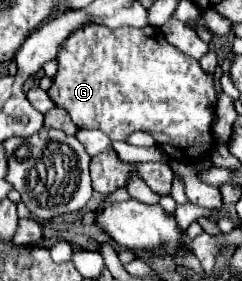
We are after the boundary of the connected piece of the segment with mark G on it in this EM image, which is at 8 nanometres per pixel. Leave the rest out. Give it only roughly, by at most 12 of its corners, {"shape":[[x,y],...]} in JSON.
{"shape":[[86,24],[48,96],[78,128],[210,156],[214,74],[154,28]]}

